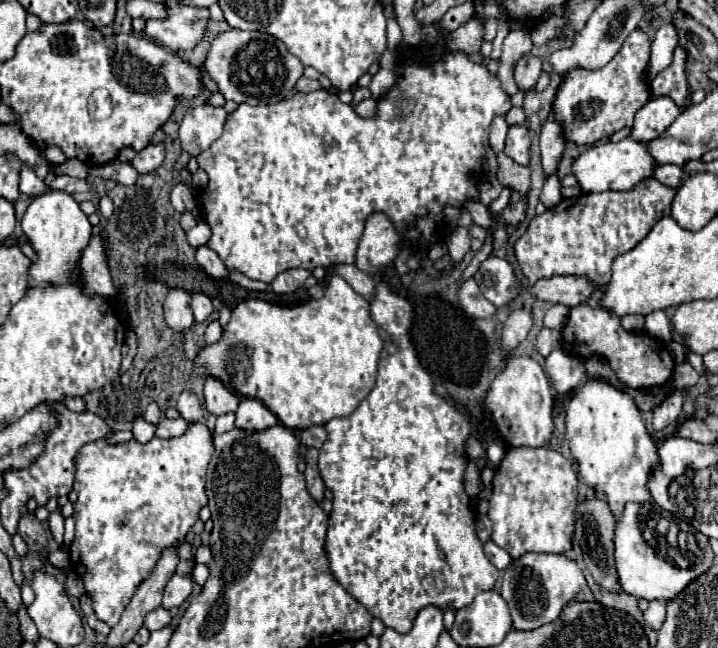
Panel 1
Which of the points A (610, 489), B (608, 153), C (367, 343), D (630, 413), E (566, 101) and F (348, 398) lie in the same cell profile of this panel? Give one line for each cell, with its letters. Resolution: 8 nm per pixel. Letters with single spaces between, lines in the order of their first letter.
A D
B
C F
E

